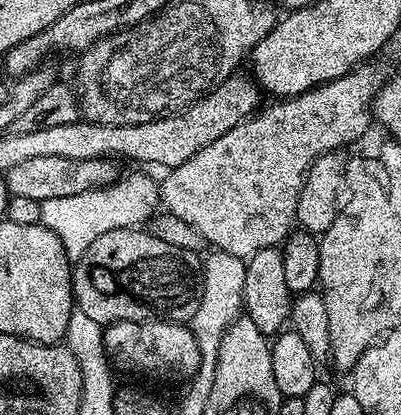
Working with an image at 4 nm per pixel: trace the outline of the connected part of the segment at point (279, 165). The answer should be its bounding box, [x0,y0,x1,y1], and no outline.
[160,62,384,258]

